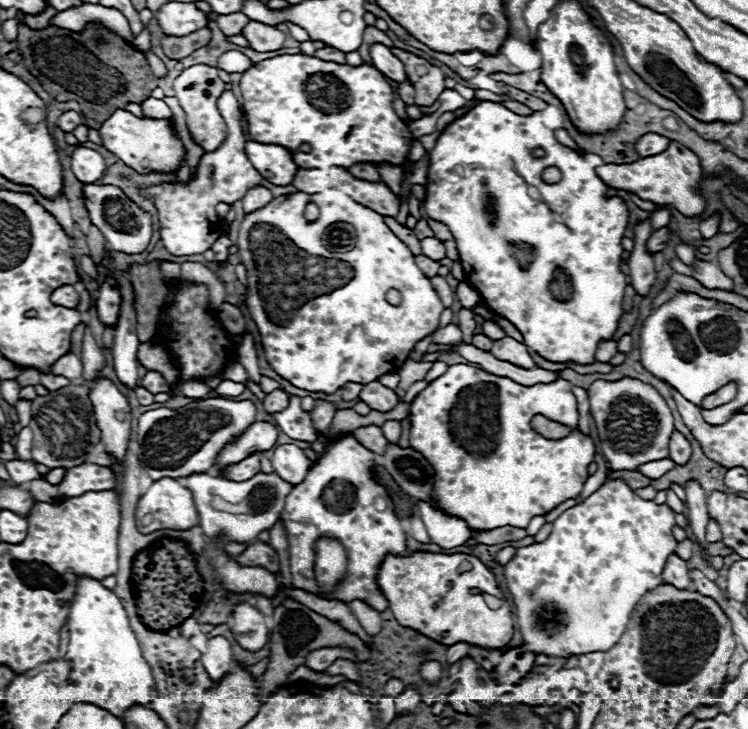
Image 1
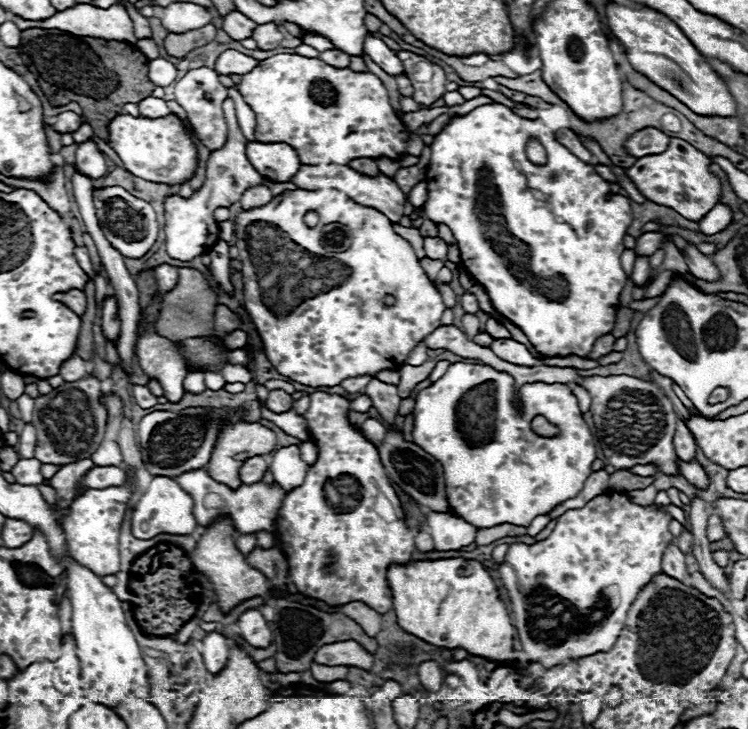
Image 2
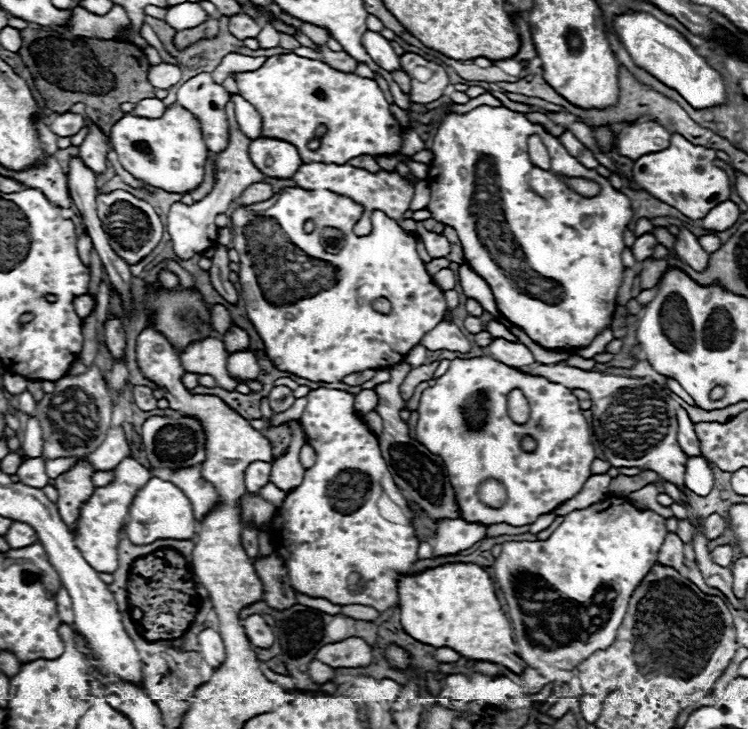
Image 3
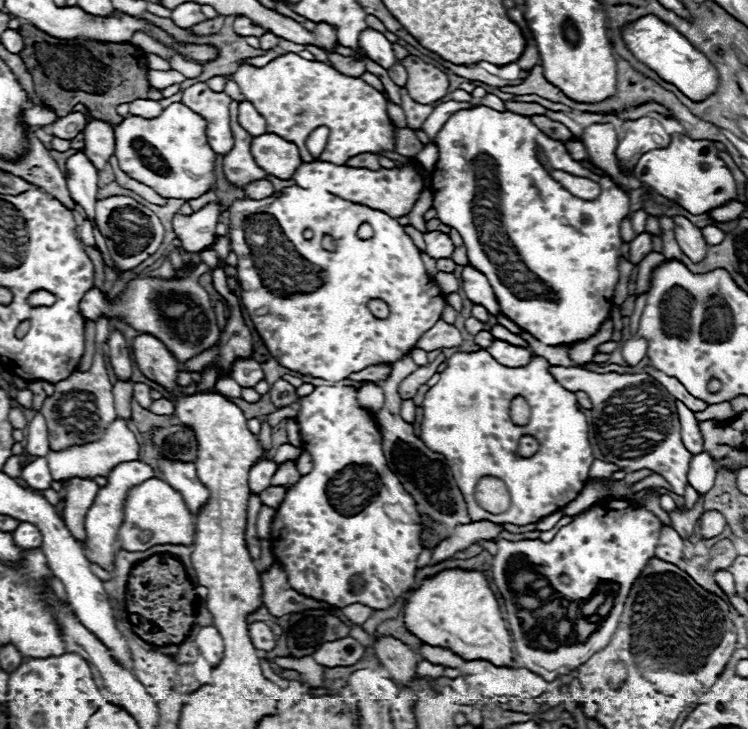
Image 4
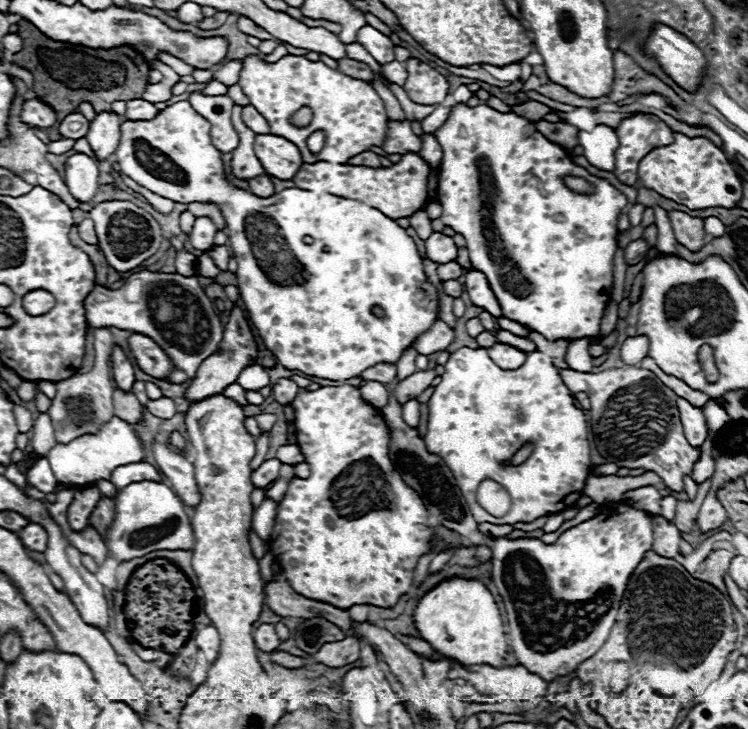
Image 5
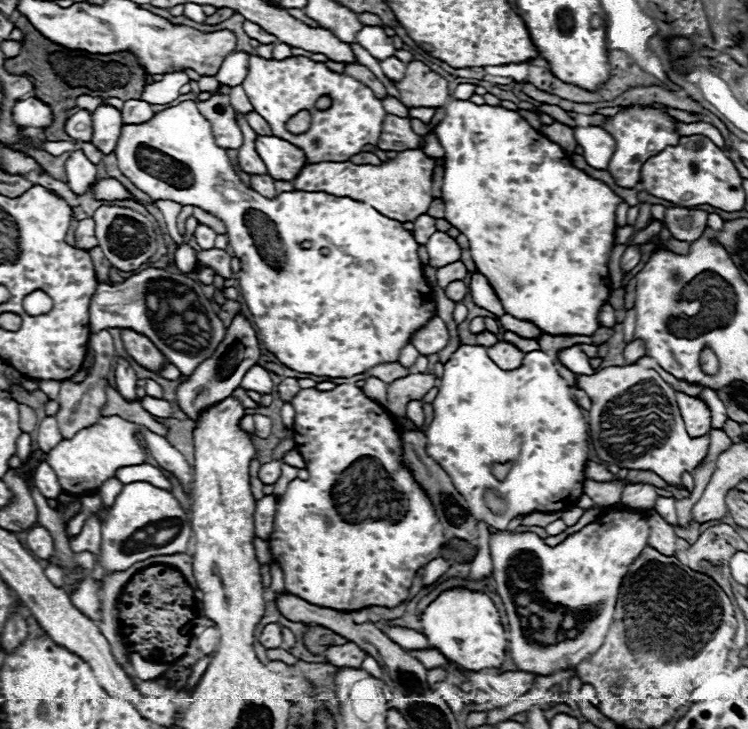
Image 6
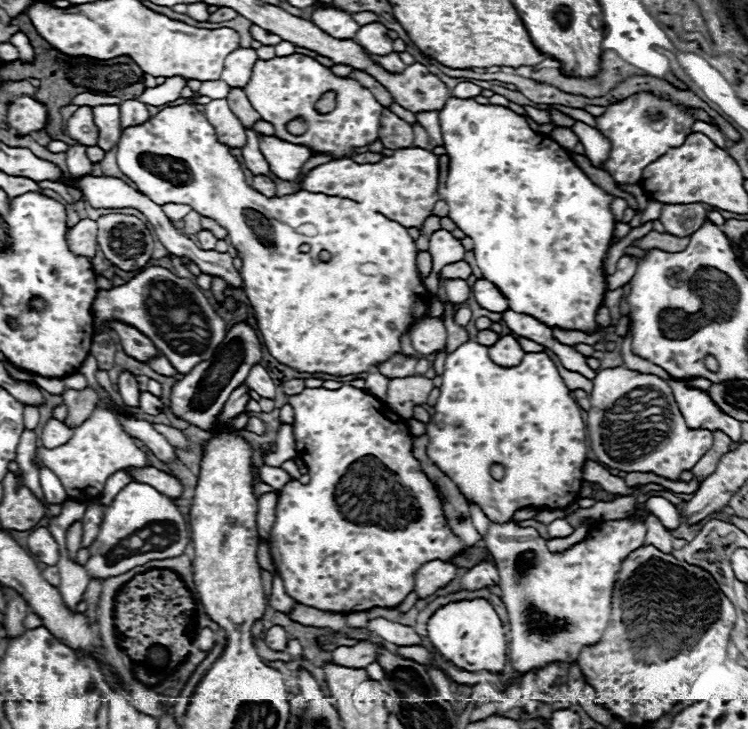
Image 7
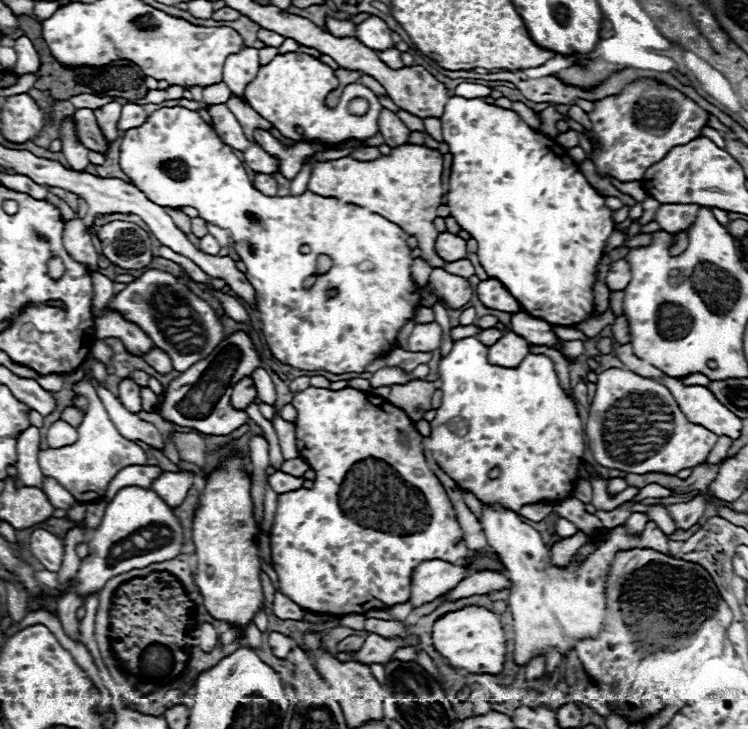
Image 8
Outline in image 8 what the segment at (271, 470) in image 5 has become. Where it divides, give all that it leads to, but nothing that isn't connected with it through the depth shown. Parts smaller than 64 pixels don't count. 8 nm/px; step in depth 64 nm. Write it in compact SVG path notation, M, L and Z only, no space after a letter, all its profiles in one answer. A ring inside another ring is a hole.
M274 472L270 476L270 486L274 492L278 494L284 494L284 492L290 492L290 490L298 490L304 486L304 476L292 476L292 474L284 474L284 472Z

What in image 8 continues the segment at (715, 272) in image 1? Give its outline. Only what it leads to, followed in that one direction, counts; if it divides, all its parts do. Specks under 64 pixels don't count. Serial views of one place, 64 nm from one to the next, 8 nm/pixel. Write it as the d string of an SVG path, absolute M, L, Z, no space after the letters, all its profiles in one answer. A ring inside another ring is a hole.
M660 204L654 220L660 224L662 230L680 232L680 230L686 230L690 222L694 222L698 208L700 206L694 206L694 204Z

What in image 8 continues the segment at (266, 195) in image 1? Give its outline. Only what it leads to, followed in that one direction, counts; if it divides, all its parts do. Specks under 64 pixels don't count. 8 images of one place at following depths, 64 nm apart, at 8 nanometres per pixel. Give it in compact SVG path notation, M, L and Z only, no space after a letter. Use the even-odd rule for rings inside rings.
M256 174L254 188L262 190L262 194L276 194L276 180L270 174Z

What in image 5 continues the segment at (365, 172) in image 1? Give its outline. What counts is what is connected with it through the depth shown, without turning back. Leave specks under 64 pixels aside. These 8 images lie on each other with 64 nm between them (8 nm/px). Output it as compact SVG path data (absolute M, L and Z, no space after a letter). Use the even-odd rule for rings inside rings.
M362 152L362 154L356 154L356 156L350 158L348 162L354 162L354 166L380 166L378 154L374 154L374 152Z

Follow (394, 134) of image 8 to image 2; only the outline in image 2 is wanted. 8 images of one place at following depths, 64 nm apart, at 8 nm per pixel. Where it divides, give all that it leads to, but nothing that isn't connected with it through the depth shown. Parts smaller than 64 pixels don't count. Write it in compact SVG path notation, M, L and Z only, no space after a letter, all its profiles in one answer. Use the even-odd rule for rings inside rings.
M410 134L408 136L408 146L406 146L406 152L412 154L412 156L420 156L422 154L422 148L424 148L424 142L418 134Z

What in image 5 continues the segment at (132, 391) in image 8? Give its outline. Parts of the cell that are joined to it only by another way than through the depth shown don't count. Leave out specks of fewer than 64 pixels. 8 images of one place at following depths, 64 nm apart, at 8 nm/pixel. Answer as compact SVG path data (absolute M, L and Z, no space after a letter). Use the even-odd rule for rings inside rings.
M114 346L114 350L112 350L112 374L114 374L118 388L122 388L124 392L132 390L132 384L136 382L134 370L132 370L130 360L126 358L126 354L118 346Z

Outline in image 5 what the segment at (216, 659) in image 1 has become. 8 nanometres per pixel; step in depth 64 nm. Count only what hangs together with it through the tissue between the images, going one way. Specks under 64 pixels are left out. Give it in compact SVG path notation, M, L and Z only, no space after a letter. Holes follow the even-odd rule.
M208 626L204 628L198 636L196 636L196 642L198 642L198 648L204 652L204 656L214 662L216 656L218 656L218 648L220 648L220 638L218 638L218 632L214 626Z

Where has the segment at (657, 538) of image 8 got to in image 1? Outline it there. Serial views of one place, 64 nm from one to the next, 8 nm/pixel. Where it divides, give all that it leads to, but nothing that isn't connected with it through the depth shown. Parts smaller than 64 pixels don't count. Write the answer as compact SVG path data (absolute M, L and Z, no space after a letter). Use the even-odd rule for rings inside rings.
M670 554L666 564L664 564L664 570L662 570L662 578L664 582L670 582L682 590L688 590L690 588L690 570L686 566L686 560L682 560L678 554Z

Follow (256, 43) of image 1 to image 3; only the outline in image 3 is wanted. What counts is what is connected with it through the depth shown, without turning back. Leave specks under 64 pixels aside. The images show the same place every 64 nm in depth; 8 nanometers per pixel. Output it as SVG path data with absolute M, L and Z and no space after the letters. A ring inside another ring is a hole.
M264 24L262 32L256 38L260 42L260 48L276 48L278 40L280 40L280 34L270 24Z

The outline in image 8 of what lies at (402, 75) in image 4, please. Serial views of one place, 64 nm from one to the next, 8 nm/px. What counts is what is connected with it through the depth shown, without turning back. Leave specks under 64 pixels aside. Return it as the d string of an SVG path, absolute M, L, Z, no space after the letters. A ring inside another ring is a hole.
M388 48L388 50L380 50L378 52L378 56L382 58L382 62L386 62L388 66L394 66L394 68L402 68L404 64L402 64L402 60L400 60L400 50L396 50L396 48Z

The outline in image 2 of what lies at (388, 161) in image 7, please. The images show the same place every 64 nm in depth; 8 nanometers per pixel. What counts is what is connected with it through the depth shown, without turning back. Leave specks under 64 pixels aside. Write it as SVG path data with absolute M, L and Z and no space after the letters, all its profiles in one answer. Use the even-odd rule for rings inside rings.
M302 164L300 170L294 174L292 182L298 188L304 188L304 190L318 190L318 188L336 188L336 190L342 190L354 202L386 214L392 222L398 222L402 218L402 212L404 212L404 202L406 202L404 192L394 182L394 178L388 178L384 174L366 176L366 174L360 174L360 172L352 170L350 166L340 166L340 164L330 164L330 166L306 166L306 164Z

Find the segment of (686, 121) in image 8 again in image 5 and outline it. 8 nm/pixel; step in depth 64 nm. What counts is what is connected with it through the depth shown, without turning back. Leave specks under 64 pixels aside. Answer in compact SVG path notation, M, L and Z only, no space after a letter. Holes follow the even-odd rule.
M634 114L624 118L614 132L620 142L614 154L614 174L628 186L633 186L638 180L638 164L648 152L674 142L674 132L652 114Z

